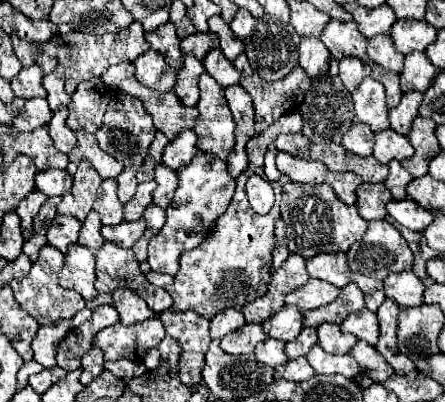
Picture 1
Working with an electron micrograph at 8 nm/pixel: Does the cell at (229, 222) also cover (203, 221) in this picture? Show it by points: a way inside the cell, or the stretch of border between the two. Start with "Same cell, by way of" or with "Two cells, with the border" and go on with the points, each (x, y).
Two cells, with the border (174, 277), (177, 276), (180, 256), (185, 251), (199, 247), (215, 228), (216, 220), (226, 211), (230, 200), (234, 197), (236, 179)

